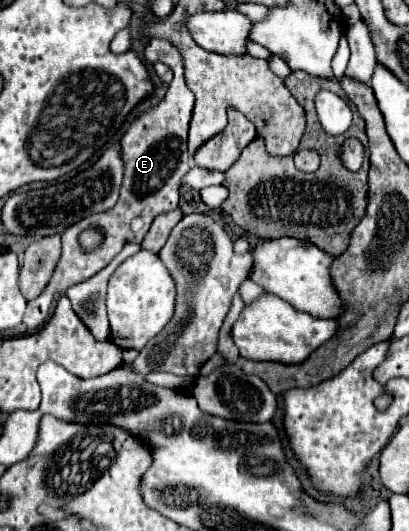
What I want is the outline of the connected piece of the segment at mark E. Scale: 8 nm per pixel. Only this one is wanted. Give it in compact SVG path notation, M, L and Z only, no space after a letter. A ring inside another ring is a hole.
M160 37L152 39L144 49L144 59L150 63L162 61L172 67L174 79L170 83L170 89L168 89L164 101L160 105L148 109L146 113L142 113L132 123L132 127L126 131L126 135L120 139L120 151L122 151L122 161L124 161L124 181L120 187L118 203L110 211L86 217L62 233L62 257L58 261L58 267L56 267L48 287L34 301L28 301L28 309L24 313L24 325L30 331L38 331L44 327L48 315L54 309L56 297L64 295L68 287L72 287L80 281L86 281L92 275L96 275L98 271L102 271L122 251L122 247L130 241L130 235L132 235L132 225L130 225L132 219L136 219L138 215L142 217L146 207L150 213L144 215L144 223L142 223L140 231L134 233L134 243L142 243L142 239L148 233L156 215L178 207L180 185L182 185L180 177L184 177L184 173L188 173L188 169L190 169L186 137L188 137L188 123L190 123L192 109L194 109L194 93L188 89L188 85L184 81L182 55L170 41L164 41ZM90 227L98 227L102 231L104 241L100 243L98 251L80 249L78 235Z

